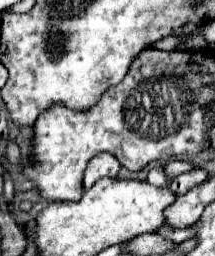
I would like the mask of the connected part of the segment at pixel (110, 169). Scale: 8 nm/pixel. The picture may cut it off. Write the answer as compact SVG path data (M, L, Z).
M97 154L85 170L85 188L91 188L101 178L117 178L119 162L111 154Z

